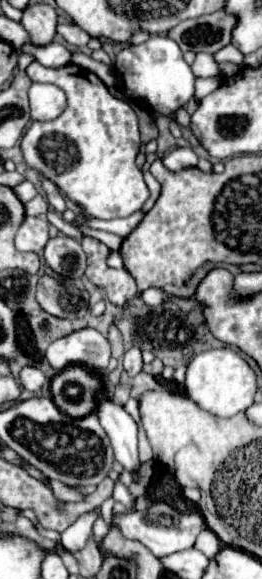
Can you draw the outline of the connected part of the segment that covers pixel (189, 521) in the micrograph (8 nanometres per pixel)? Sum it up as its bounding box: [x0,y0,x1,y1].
[113,502,205,558]

